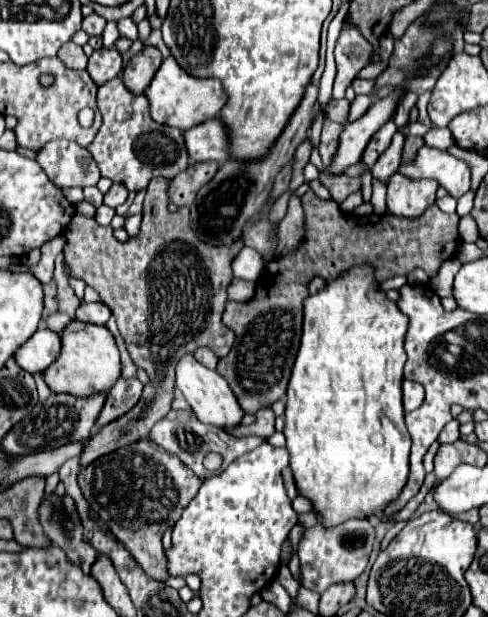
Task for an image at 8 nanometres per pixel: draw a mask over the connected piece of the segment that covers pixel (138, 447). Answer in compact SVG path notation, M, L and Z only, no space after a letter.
M141 439L129 447L109 453L79 471L79 487L89 507L131 551L141 569L157 581L169 577L161 545L163 531L177 523L201 483L203 481L195 477L195 473L191 473L179 457L167 453L149 439Z

